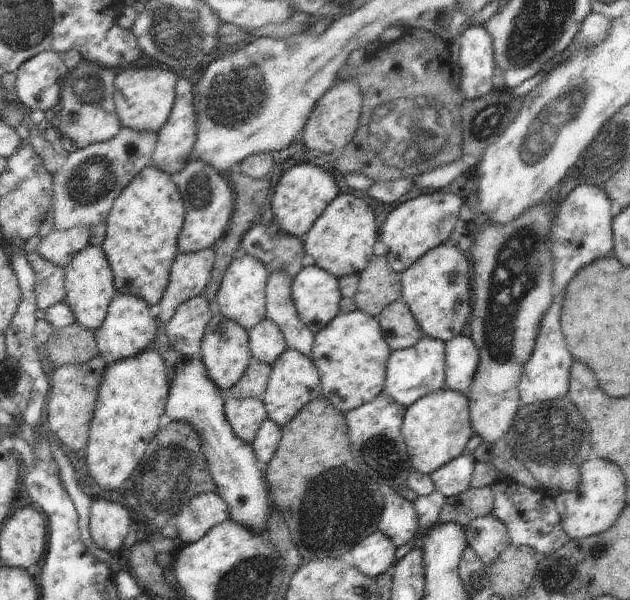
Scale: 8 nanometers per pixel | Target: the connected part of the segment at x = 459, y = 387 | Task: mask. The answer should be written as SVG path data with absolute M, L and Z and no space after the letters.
M459 335L446 342L445 388L466 394L473 383L480 360L475 342L469 336Z

